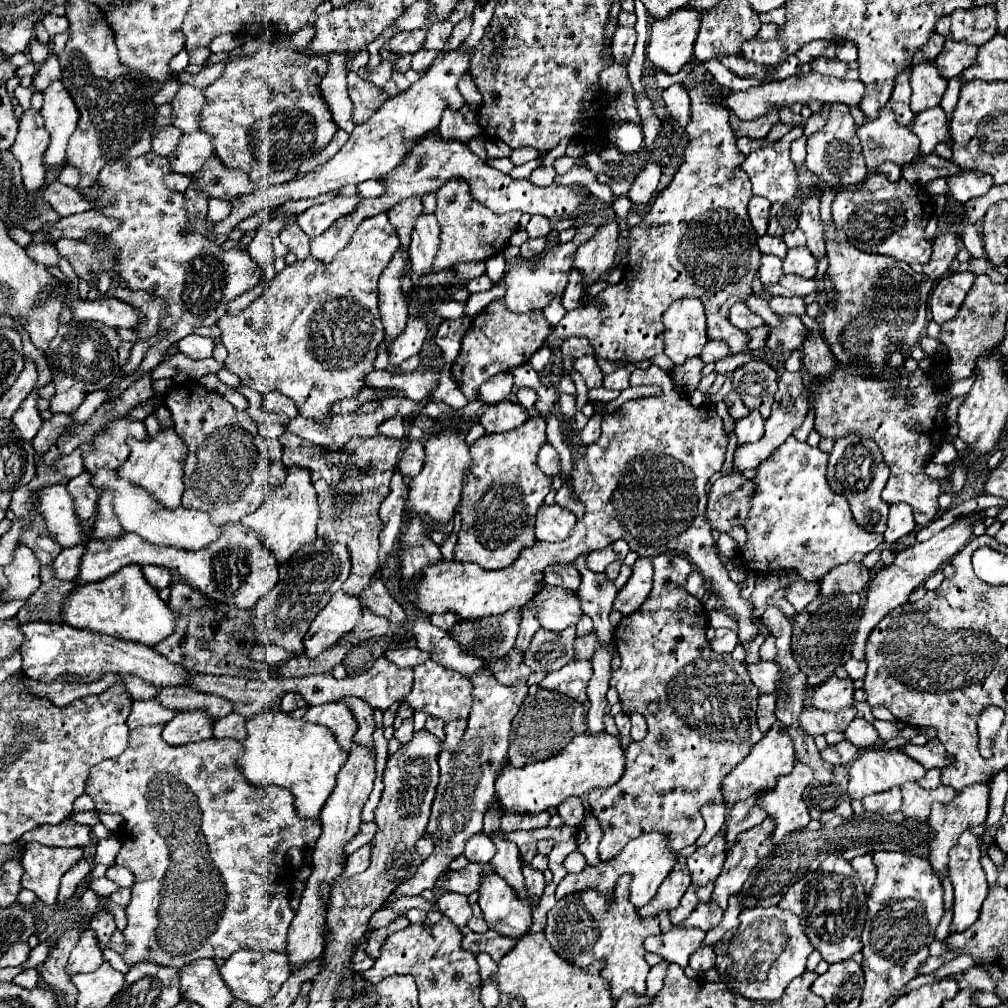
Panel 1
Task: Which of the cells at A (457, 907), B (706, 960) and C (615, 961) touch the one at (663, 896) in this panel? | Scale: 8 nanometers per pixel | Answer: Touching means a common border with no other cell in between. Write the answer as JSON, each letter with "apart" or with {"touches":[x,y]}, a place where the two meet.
{"A":"apart","B":"apart","C":{"touches":[644,916]}}

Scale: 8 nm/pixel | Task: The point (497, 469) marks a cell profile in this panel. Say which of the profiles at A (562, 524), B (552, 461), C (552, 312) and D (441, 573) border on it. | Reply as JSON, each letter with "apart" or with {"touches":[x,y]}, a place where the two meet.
{"A":{"touches":[535,520]},"B":{"touches":[537,463]},"C":"apart","D":{"touches":[498,568]}}

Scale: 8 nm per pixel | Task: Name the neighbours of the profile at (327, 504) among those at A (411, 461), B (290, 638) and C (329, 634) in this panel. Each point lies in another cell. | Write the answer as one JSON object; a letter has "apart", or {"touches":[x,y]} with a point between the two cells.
{"A":{"touches":[398,458]},"B":{"touches":[348,553]},"C":{"touches":[350,594]}}

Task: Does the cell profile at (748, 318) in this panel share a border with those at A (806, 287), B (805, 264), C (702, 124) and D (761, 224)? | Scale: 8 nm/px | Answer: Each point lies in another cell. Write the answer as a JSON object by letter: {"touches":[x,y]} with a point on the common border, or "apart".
{"A":"apart","B":"apart","C":{"touches":[728,314]},"D":"apart"}

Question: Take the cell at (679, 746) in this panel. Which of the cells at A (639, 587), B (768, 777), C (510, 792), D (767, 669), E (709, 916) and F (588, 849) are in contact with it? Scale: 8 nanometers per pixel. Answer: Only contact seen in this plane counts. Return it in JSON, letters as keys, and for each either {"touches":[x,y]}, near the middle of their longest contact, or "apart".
{"A":{"touches":[649,591]},"B":{"touches":[735,766]},"C":{"touches":[617,781]},"D":{"touches":[751,680]},"E":"apart","F":{"touches":[601,837]}}

